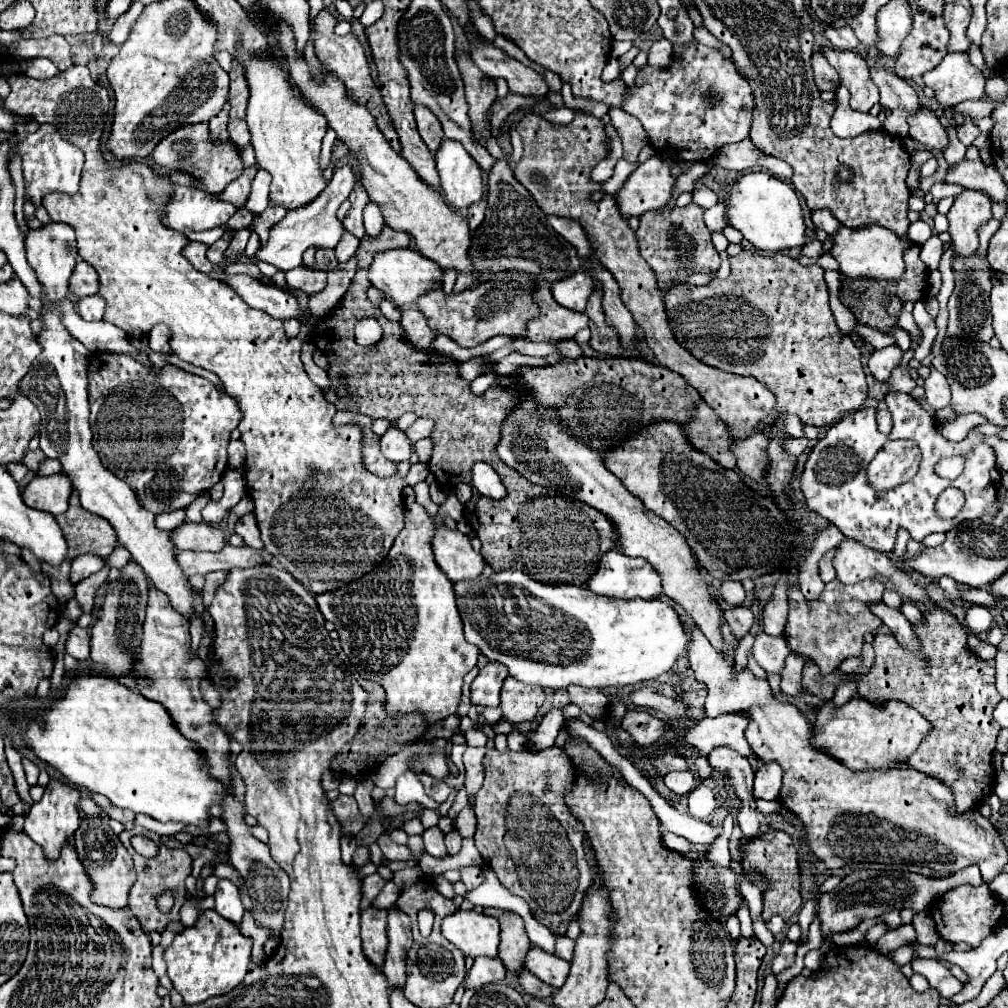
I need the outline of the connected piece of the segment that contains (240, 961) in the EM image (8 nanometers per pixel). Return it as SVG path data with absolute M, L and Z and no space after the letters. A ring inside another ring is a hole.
M214 909L202 911L192 927L184 927L172 945L164 951L168 977L174 989L184 997L186 1005L202 1003L210 997L224 995L242 983L252 965L252 939L242 935L240 929L218 915Z

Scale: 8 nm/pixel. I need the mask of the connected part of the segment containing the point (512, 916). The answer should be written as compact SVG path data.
M484 909L486 915L492 915L500 921L500 947L498 957L504 961L510 973L516 973L524 967L524 955L530 949L530 939L524 929L524 921L518 913L502 909Z

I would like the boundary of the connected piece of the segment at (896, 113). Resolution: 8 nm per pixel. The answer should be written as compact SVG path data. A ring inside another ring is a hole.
M872 67L870 75L876 87L880 89L880 105L892 111L886 117L884 129L892 135L906 137L910 131L908 119L920 111L920 101L916 91L908 85L906 79L900 79L898 75L890 75L882 67Z

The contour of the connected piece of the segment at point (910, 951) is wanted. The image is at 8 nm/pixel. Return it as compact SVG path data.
M902 945L902 947L898 947L896 951L892 951L890 953L890 957L898 963L898 965L906 965L906 963L910 963L912 959L914 959L914 947L912 945Z

